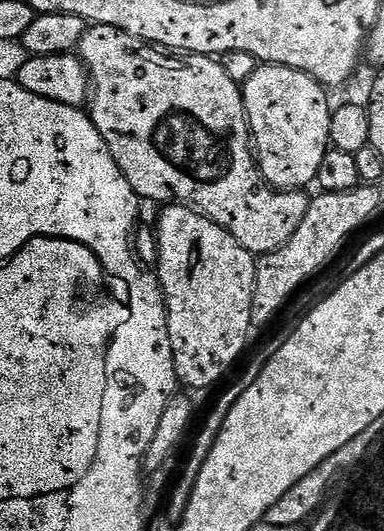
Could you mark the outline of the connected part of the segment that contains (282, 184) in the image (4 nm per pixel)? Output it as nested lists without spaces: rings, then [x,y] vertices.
[[[262,64],[241,90],[262,179],[275,190],[306,190],[317,181],[320,162],[331,147],[332,103],[326,97],[327,89],[300,70]]]

